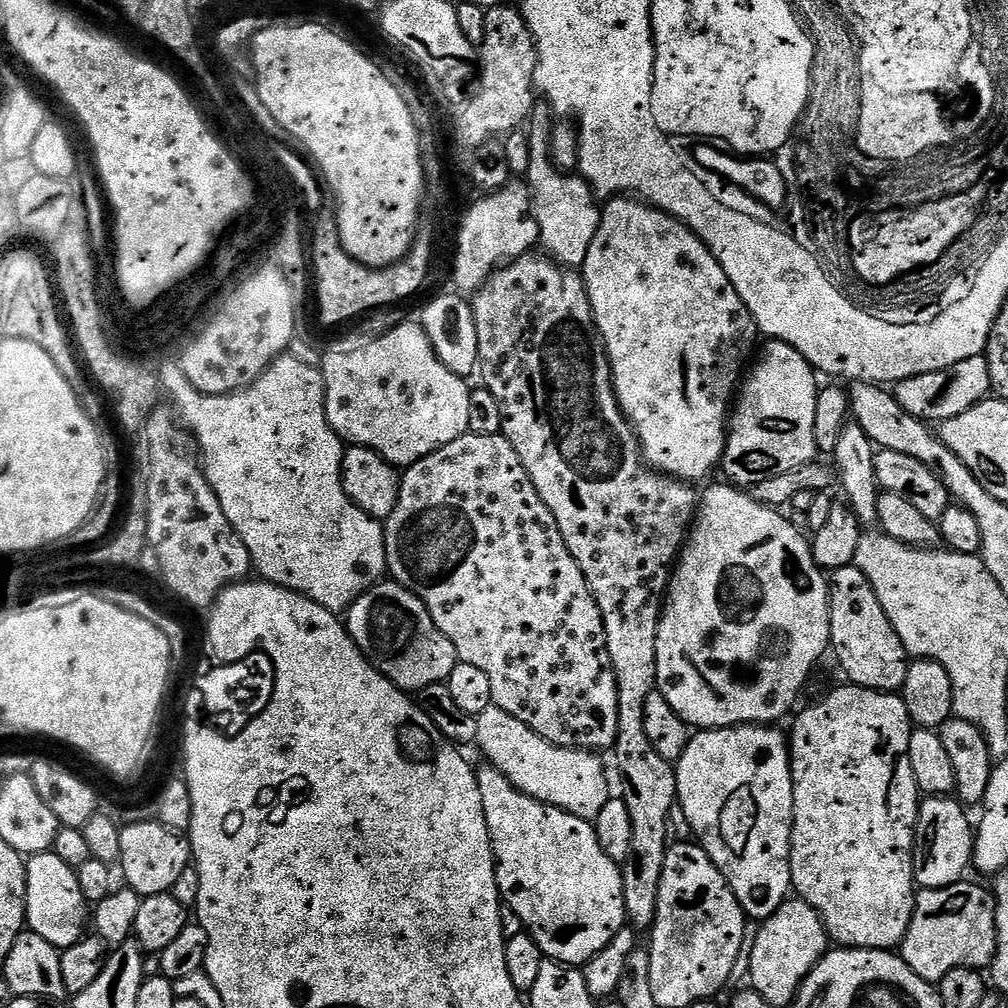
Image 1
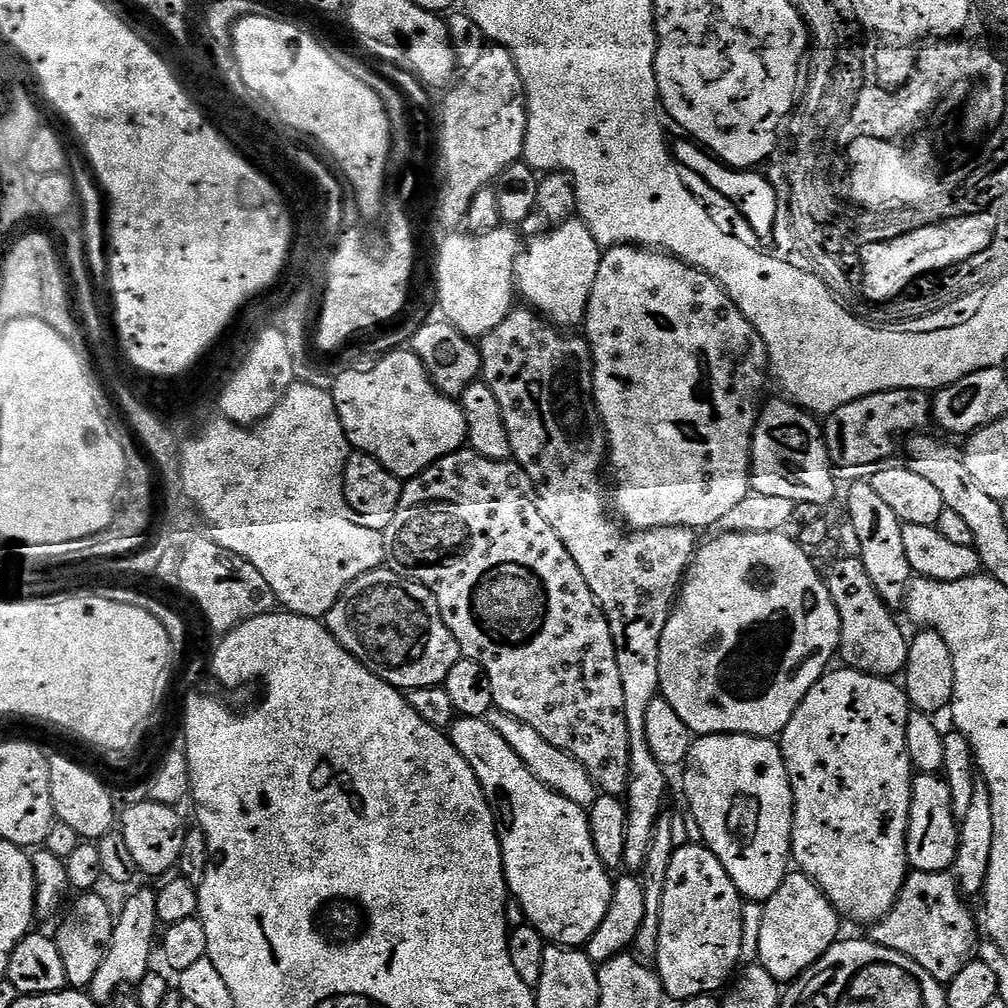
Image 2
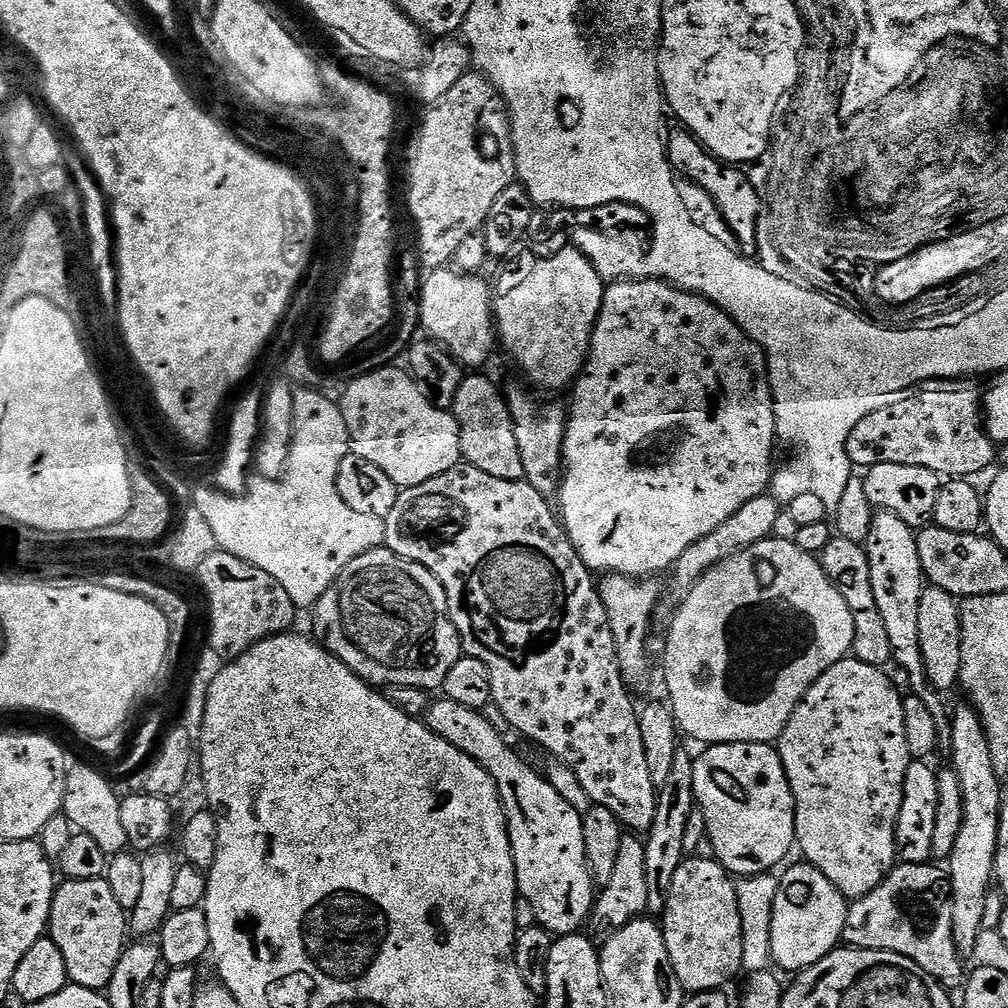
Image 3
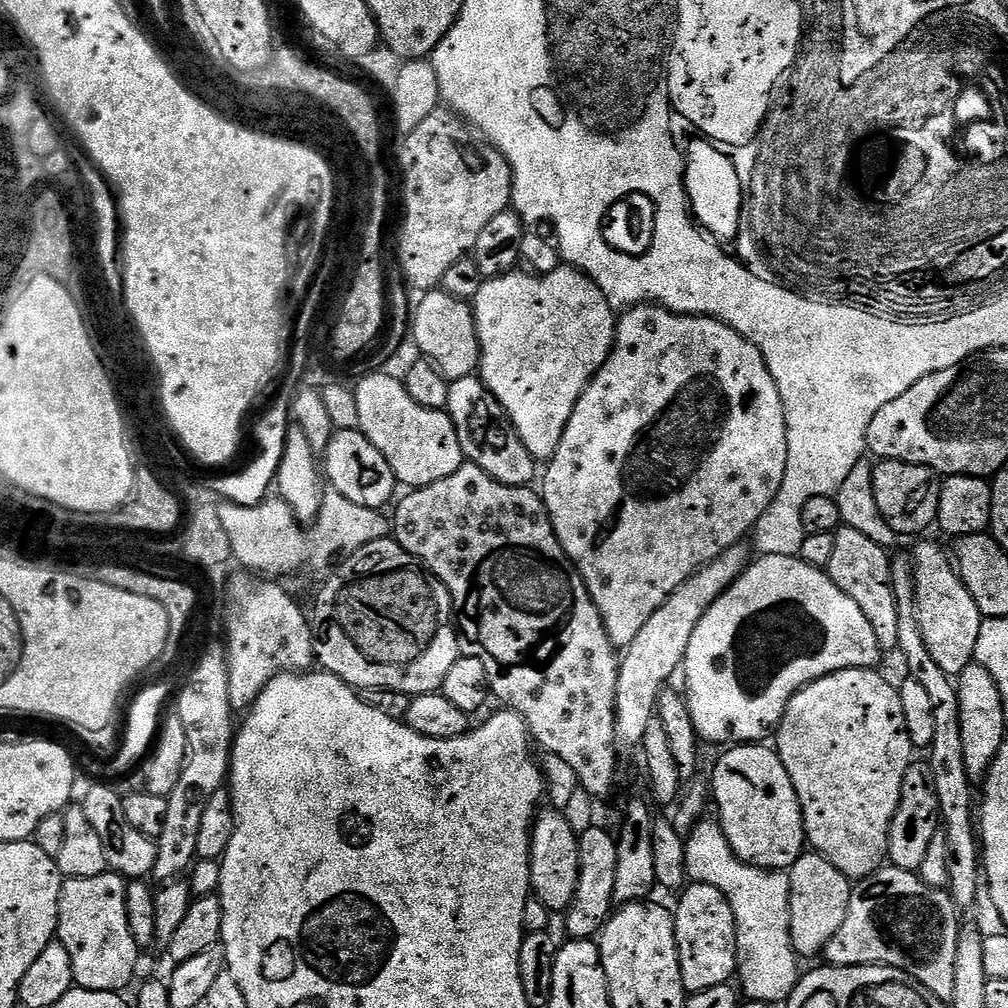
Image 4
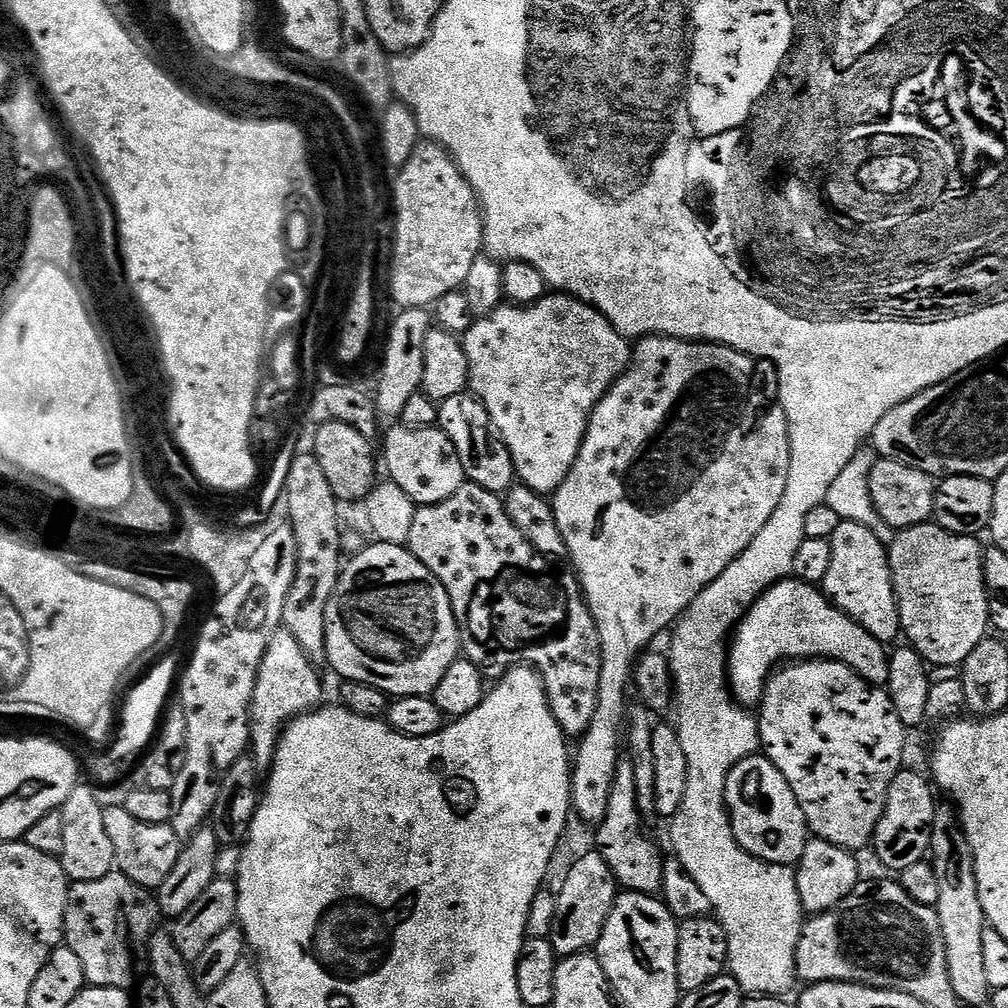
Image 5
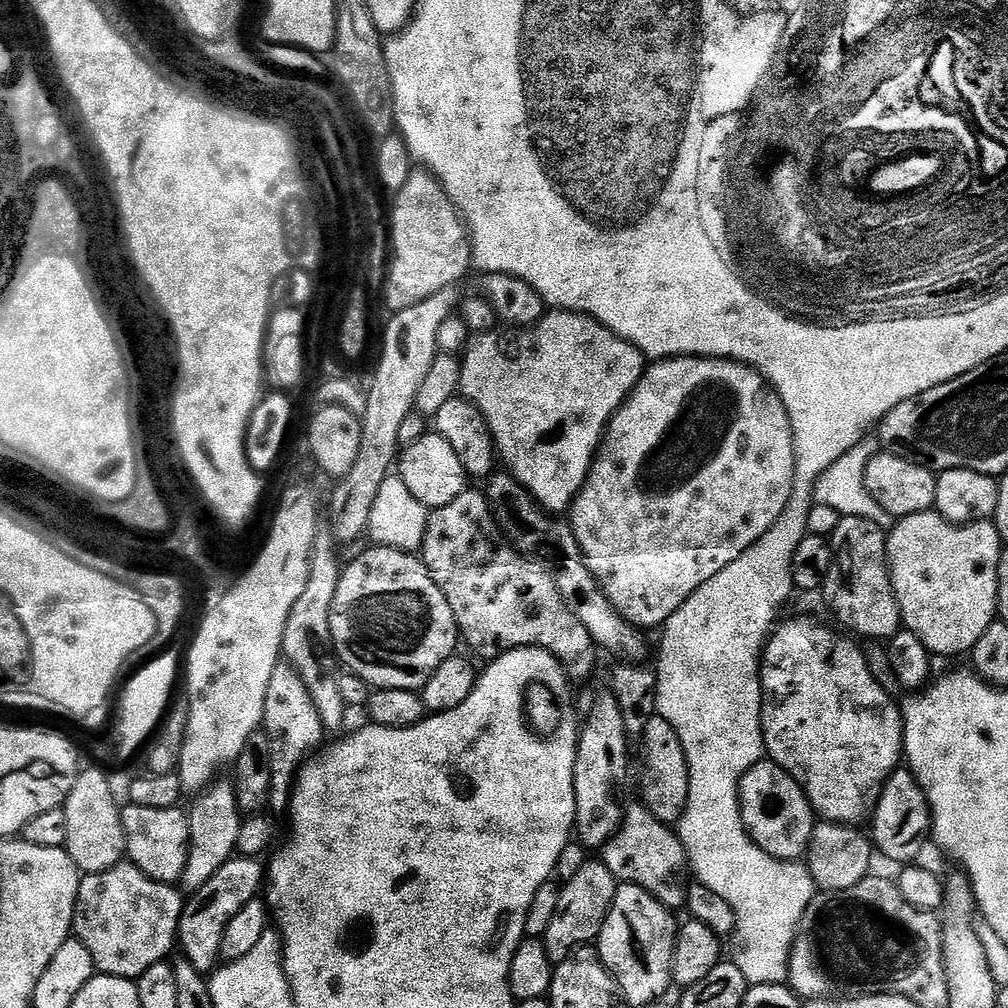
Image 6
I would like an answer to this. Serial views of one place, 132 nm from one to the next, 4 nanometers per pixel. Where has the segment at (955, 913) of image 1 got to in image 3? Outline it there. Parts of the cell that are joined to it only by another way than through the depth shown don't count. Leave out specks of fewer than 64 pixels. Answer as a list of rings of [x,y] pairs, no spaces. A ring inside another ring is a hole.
[[[903,862],[897,863],[889,872],[888,877],[880,883],[880,885],[873,890],[870,894],[857,899],[855,903],[849,907],[848,917],[846,918],[846,926],[844,927],[843,943],[849,944],[849,949],[859,950],[861,952],[879,952],[887,954],[893,958],[899,958],[901,961],[907,962],[909,965],[915,966],[923,975],[928,979],[936,981],[941,988],[945,990],[953,990],[952,988],[959,989],[966,979],[966,968],[963,968],[962,957],[959,950],[954,946],[954,926],[952,925],[952,898],[950,895],[950,885],[940,872],[931,863],[926,864],[905,864]]]

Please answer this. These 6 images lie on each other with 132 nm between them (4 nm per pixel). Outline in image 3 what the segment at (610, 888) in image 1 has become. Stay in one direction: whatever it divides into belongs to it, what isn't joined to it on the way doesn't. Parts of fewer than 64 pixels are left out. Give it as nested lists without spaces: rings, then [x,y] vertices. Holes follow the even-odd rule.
[[[440,698],[440,701],[429,703],[428,711],[426,713],[426,723],[428,729],[434,733],[438,738],[442,738],[446,742],[450,742],[450,746],[458,746],[458,750],[462,750],[462,754],[470,754],[470,758],[474,758],[474,762],[478,762],[486,770],[486,774],[490,774],[490,778],[494,780],[494,786],[498,788],[500,801],[504,807],[506,814],[506,822],[508,823],[508,837],[510,838],[510,846],[512,847],[512,857],[514,858],[514,866],[516,867],[516,890],[519,899],[530,902],[530,907],[534,910],[536,915],[536,922],[539,927],[543,928],[545,932],[552,933],[553,937],[559,938],[561,936],[570,936],[579,933],[581,929],[588,923],[588,918],[592,914],[592,905],[596,903],[598,889],[593,881],[592,872],[588,868],[588,859],[586,858],[586,842],[582,842],[582,822],[583,815],[574,810],[574,806],[570,806],[570,802],[566,802],[566,798],[562,798],[562,794],[558,794],[558,790],[554,790],[554,786],[543,775],[540,776],[507,744],[506,741],[500,737],[500,732],[491,724],[490,721],[484,717],[475,708],[467,708],[466,706],[458,706],[458,702],[447,698]]]

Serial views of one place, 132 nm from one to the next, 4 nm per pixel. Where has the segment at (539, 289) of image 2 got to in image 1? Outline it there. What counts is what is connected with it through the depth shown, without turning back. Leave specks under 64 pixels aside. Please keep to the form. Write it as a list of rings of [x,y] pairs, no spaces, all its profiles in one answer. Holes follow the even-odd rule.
[[[537,103],[532,109],[530,127],[526,132],[530,152],[526,185],[532,199],[532,214],[540,231],[539,247],[557,264],[576,270],[583,265],[590,242],[594,242],[594,234],[598,234],[602,208],[592,185],[583,176],[560,171],[550,158],[553,127],[554,116],[547,103]]]

